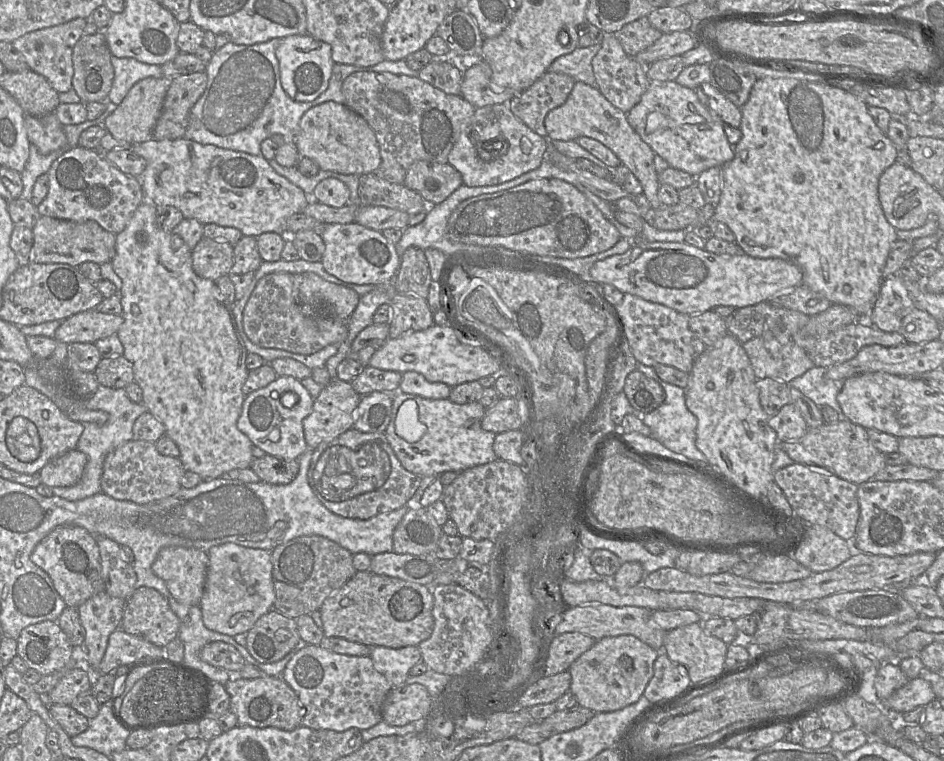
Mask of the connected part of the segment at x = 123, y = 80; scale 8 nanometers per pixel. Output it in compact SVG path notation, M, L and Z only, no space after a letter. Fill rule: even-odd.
M113 55L110 60L114 69L114 78L106 100L117 106L140 80L163 77L160 65L146 64L134 58L118 58Z

